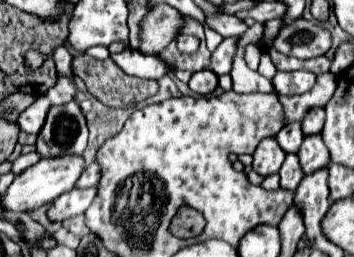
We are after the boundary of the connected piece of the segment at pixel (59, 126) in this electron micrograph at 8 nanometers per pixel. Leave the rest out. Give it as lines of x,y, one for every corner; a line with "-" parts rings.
77,100
61,106
51,106
47,122
37,136
37,152
41,156
83,154
87,146
87,120

